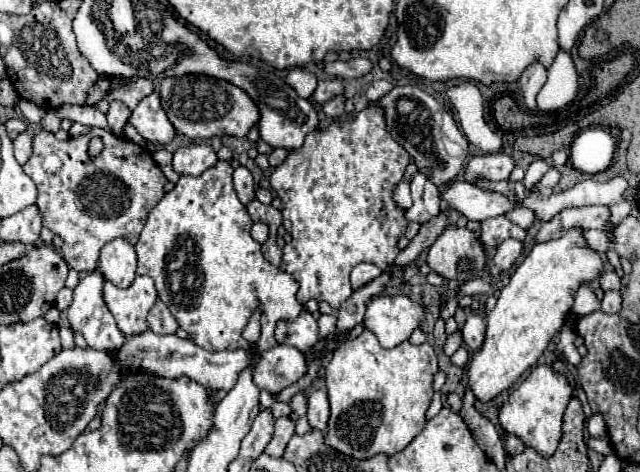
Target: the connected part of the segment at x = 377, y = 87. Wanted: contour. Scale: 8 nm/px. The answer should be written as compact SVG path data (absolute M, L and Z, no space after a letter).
M374 81L370 87L368 87L368 99L370 101L378 101L378 99L382 99L388 91L392 89L392 85L388 83L388 81Z

